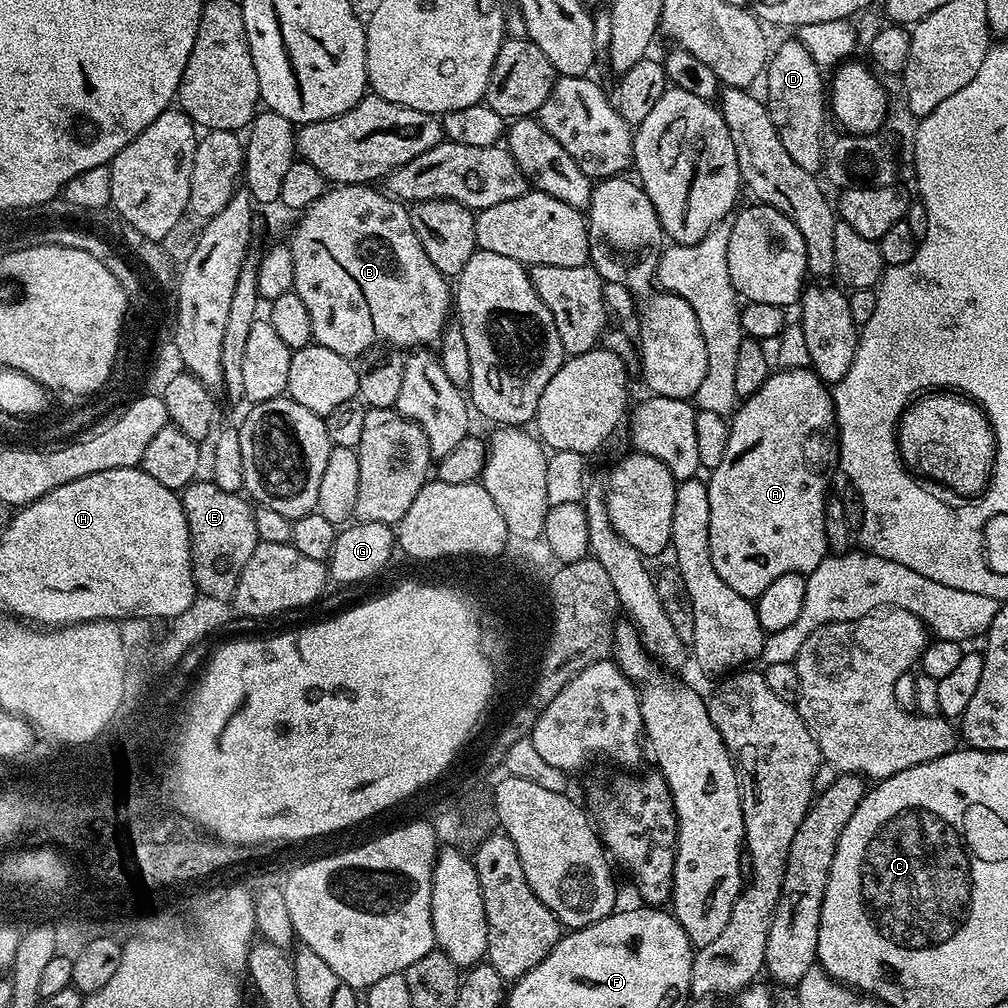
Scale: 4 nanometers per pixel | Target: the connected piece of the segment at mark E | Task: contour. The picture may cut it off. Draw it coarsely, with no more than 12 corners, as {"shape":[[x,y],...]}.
{"shape":[[208,478],[180,501],[197,593],[231,601],[260,543],[253,505]]}

